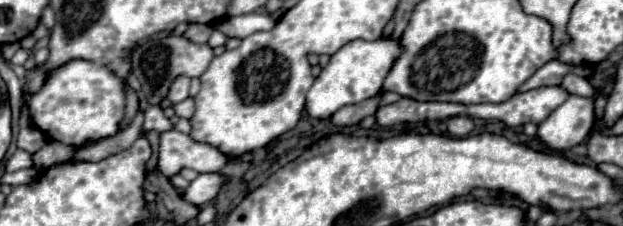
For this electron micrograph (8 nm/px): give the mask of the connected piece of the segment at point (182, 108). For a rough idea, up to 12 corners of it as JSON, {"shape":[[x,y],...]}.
{"shape":[[188,97],[182,103],[168,103],[162,107],[174,107],[178,117],[190,119],[194,115],[194,99]]}

